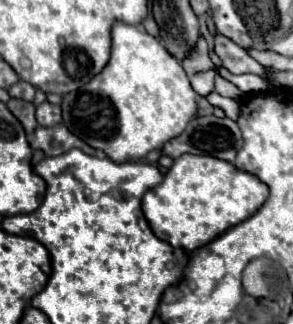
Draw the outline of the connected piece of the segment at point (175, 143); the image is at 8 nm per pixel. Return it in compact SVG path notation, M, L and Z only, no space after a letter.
M197 117L189 121L181 135L169 139L161 147L161 153L171 159L177 159L185 153L209 155L233 163L241 145L243 139L235 121L227 117Z

